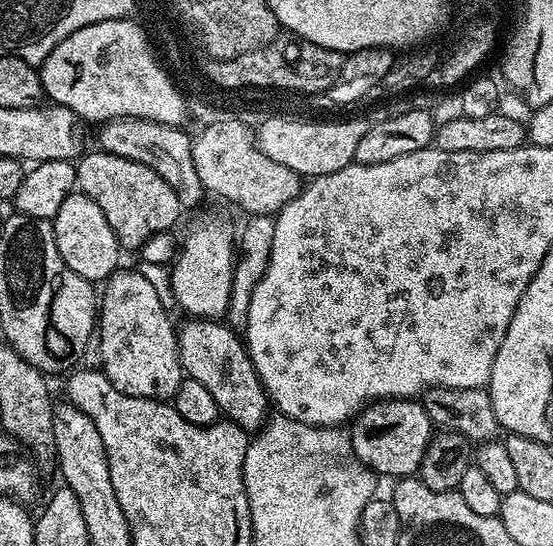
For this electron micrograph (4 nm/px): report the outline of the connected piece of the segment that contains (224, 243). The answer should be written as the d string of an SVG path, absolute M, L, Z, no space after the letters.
M199 214L181 234L181 245L171 270L175 302L191 318L224 317L231 303L231 285L237 261L237 230L223 214Z

